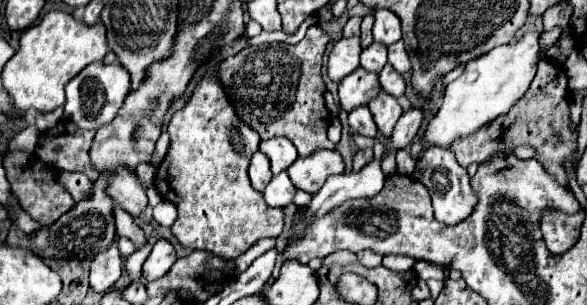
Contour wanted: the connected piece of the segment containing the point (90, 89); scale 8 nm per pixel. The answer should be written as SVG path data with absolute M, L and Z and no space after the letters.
M93 62L85 66L67 86L67 102L65 102L65 118L71 120L75 126L85 128L85 130L97 130L105 124L109 124L117 110L121 108L125 96L129 94L129 72L119 64L103 64L103 62Z

